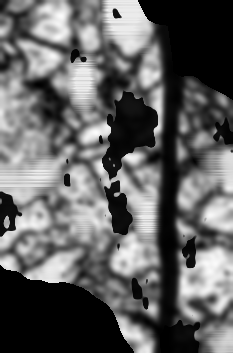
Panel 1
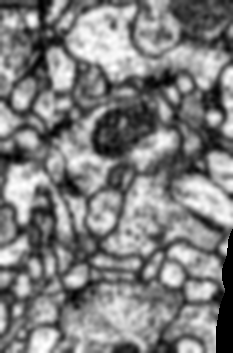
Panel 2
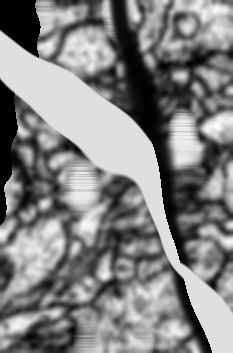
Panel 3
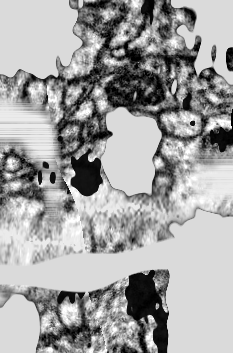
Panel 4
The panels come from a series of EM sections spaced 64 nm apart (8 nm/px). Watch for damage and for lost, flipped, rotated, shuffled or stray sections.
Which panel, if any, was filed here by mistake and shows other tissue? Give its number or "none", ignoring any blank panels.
none

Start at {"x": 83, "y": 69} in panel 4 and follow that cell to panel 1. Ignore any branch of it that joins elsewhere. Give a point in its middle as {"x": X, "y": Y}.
{"x": 229, "y": 216}

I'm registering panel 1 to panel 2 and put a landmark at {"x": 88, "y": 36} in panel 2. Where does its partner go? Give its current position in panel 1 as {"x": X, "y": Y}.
{"x": 228, "y": 260}

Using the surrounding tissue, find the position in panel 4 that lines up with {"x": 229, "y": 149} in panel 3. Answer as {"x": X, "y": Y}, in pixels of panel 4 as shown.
{"x": 188, "y": 145}

